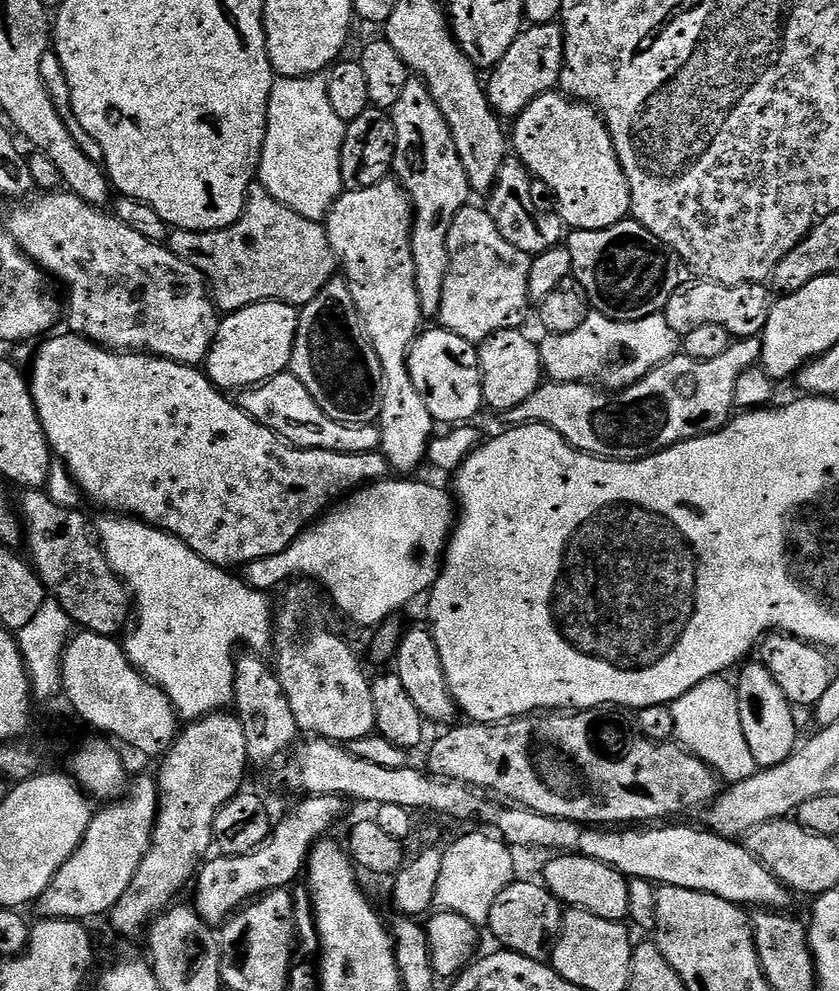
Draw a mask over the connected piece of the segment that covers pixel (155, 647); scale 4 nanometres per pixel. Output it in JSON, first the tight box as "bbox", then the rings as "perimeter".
{"bbox":[98,518,274,721],"perimeter":[[[136,518],[108,519],[112,520],[101,522],[100,532],[98,528],[104,556],[117,576],[124,581],[134,601],[132,633],[130,628],[122,640],[128,661],[168,695],[181,721],[200,720],[212,712],[227,709],[234,701],[236,647],[245,644],[248,647],[245,649],[264,654],[272,644],[274,608],[268,605],[269,597],[251,588],[239,575],[231,576],[233,573],[229,569],[206,562],[206,558],[194,554],[190,546],[169,532],[153,528],[151,524]]]}

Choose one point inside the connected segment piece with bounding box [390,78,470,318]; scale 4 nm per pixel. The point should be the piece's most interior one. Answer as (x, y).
(427, 167)

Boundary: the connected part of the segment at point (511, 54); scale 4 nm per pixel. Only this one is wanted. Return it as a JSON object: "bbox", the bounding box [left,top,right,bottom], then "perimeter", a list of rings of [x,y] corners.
{"bbox":[486,23,564,118],"perimeter":[[[559,23],[534,24],[525,27],[514,38],[514,46],[506,50],[506,58],[491,69],[486,80],[488,100],[492,111],[501,117],[515,118],[542,94],[553,91],[560,83],[560,71],[564,65],[564,29]]]}

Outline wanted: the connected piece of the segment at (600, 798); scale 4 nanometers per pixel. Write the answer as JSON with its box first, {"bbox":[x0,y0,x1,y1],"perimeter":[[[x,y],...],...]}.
{"bbox":[426,706,722,826],"perimeter":[[[615,706],[609,707],[607,711],[604,708],[586,708],[583,710],[541,710],[538,712],[531,713],[527,716],[514,716],[510,720],[501,720],[499,724],[477,724],[475,722],[463,722],[464,724],[457,723],[455,726],[449,727],[447,730],[441,731],[444,732],[436,741],[432,744],[432,749],[428,752],[428,765],[426,765],[427,771],[431,775],[437,778],[443,778],[445,780],[451,780],[458,784],[466,784],[471,786],[473,789],[481,790],[480,788],[493,788],[500,796],[505,796],[505,801],[511,802],[513,805],[528,808],[531,812],[537,812],[543,816],[549,816],[555,820],[570,820],[573,824],[579,824],[581,826],[636,826],[639,820],[652,820],[648,822],[664,822],[667,816],[680,816],[683,812],[692,812],[697,808],[697,810],[703,809],[705,806],[712,803],[717,796],[720,795],[722,791],[722,781],[715,772],[712,771],[711,766],[706,762],[702,762],[693,752],[688,751],[687,748],[681,746],[676,742],[654,742],[649,736],[644,735],[640,731],[635,719],[625,709],[618,708]]]}

